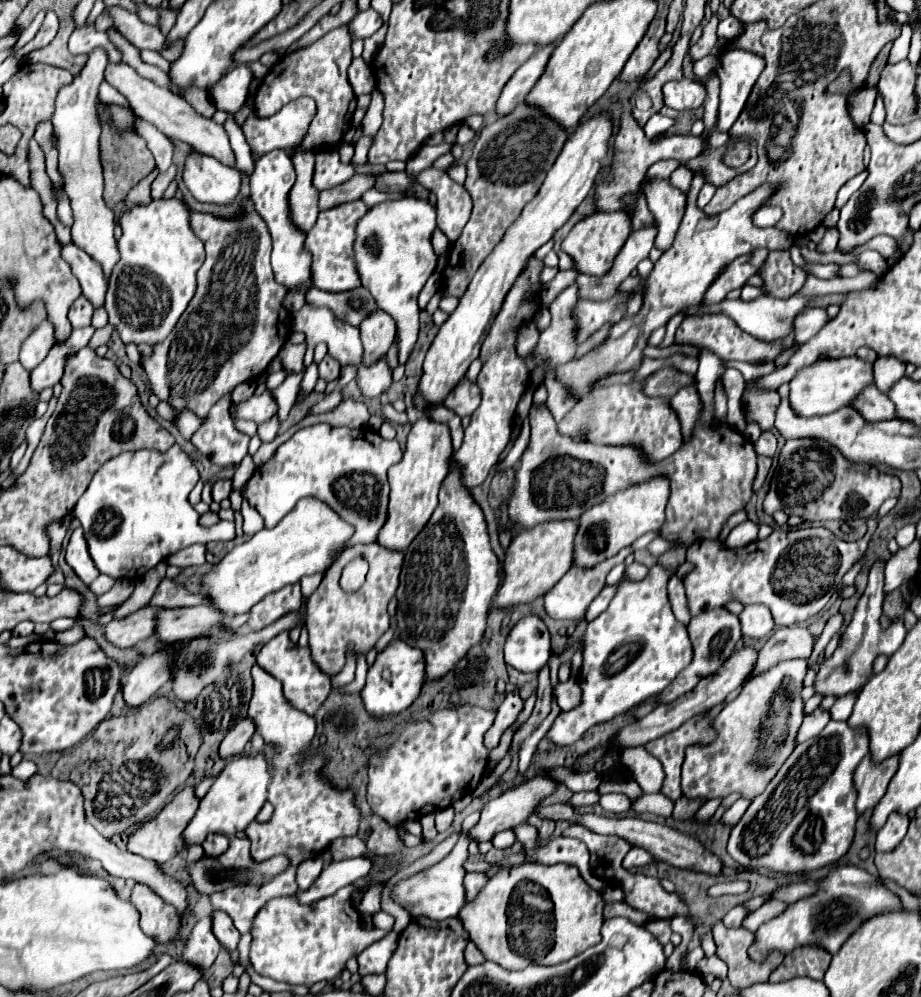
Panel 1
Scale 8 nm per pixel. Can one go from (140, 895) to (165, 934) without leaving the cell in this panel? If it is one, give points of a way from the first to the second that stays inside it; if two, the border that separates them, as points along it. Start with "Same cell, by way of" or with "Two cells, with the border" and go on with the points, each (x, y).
Same cell, by way of (163, 926)

